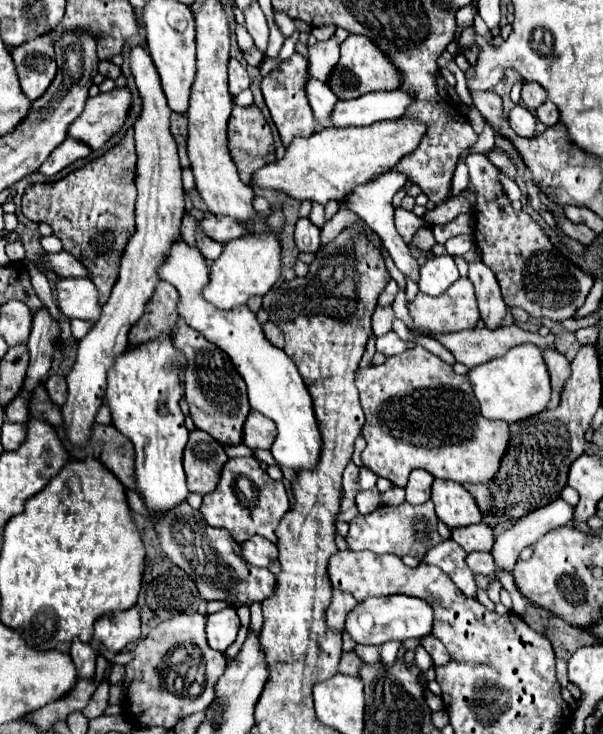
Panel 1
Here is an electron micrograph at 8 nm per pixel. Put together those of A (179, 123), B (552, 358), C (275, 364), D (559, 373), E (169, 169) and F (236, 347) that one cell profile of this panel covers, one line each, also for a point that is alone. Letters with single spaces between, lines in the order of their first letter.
A
B D
C F
E

